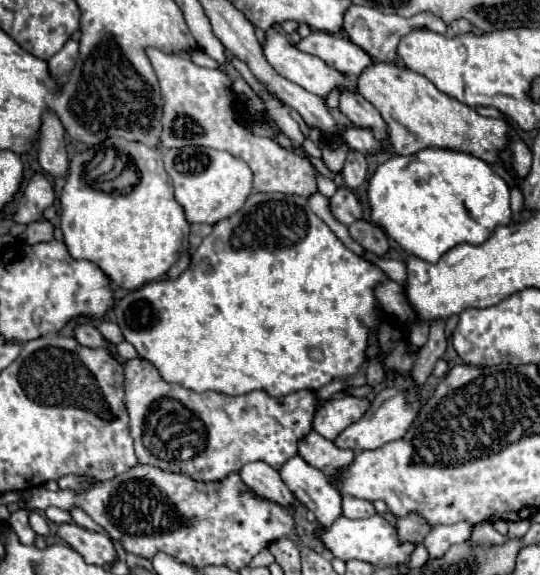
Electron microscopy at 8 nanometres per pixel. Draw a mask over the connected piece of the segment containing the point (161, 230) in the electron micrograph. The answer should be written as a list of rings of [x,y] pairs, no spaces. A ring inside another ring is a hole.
[[[127,142],[127,156],[139,170],[139,182],[129,194],[109,194],[95,190],[85,182],[85,166],[95,156],[97,150],[89,148],[71,160],[61,194],[61,230],[65,244],[75,260],[91,260],[97,264],[111,286],[137,290],[151,280],[163,278],[175,260],[179,260],[183,244],[187,246],[189,222],[185,220],[183,206],[173,196],[173,182],[165,172],[163,158],[157,150],[149,150],[145,144]]]

